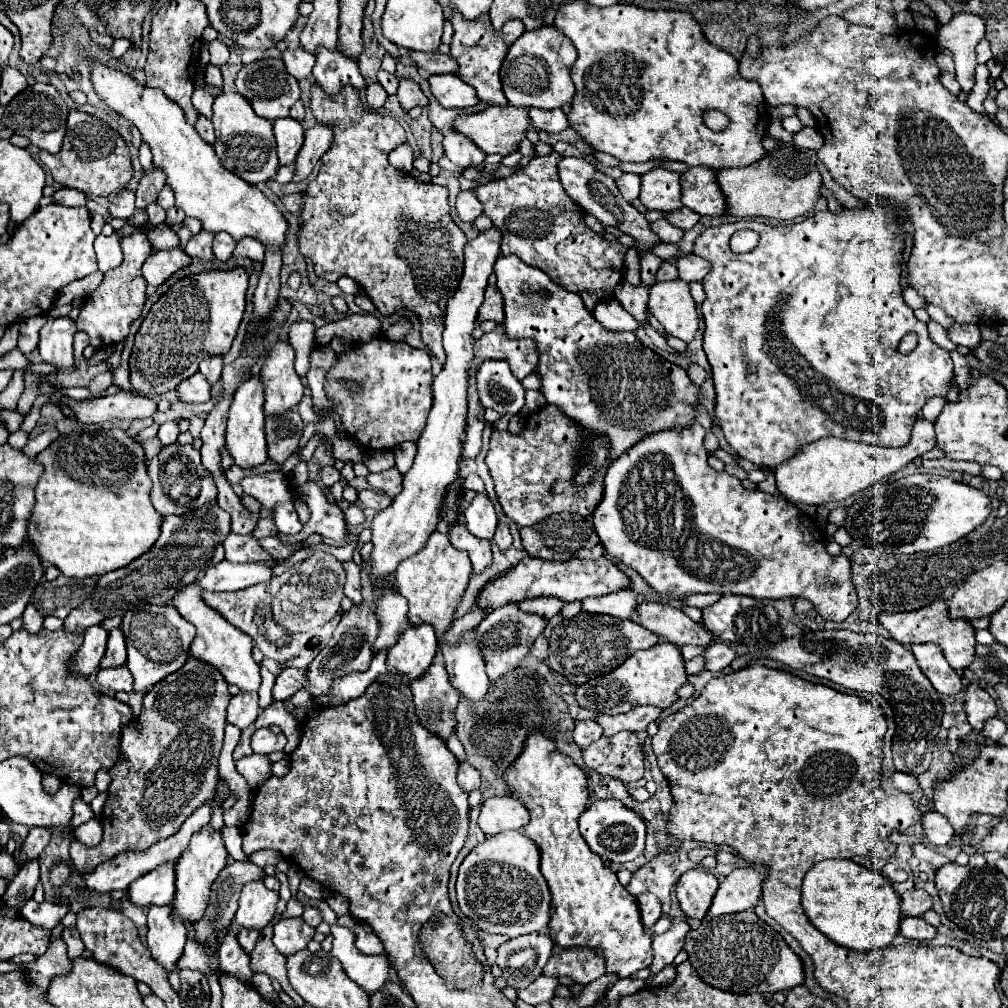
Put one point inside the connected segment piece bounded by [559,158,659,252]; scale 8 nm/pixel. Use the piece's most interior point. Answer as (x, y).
(595, 192)

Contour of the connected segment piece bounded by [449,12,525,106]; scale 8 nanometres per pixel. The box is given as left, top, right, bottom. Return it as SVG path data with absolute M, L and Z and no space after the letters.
M451 12L449 20L455 28L449 56L453 60L457 60L457 64L459 64L457 76L477 90L477 96L479 96L481 102L485 102L489 106L507 106L509 102L507 102L507 98L503 94L503 88L501 88L499 70L501 70L501 64L505 60L505 54L507 54L509 46L525 32L523 22L521 20L509 20L503 26L501 32L495 32L489 16L481 16L479 20L463 20L459 16L459 12Z

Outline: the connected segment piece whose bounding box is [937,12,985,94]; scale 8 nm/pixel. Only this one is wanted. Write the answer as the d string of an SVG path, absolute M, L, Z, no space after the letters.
M955 14L953 20L937 30L937 42L941 48L951 50L955 68L957 68L957 80L961 88L971 94L975 86L975 46L985 36L985 24L973 14Z

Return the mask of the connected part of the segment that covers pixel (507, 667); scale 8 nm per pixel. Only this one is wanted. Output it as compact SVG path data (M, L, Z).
M517 604L497 608L481 620L481 624L475 628L475 636L479 636L477 640L481 642L481 652L483 652L483 658L485 658L487 674L489 674L489 680L491 680L493 686L507 672L513 672L521 664L521 660L529 654L529 648L533 646L535 638L545 630L545 624L547 622L541 616L521 612L517 608Z

